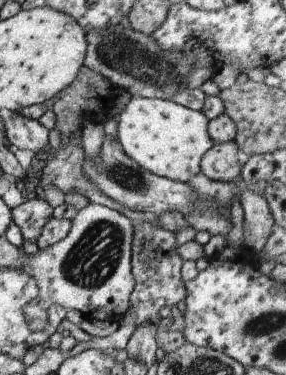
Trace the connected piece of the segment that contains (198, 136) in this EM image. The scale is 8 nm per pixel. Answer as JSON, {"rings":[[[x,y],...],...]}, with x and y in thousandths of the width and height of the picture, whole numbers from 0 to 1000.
{"rings":[[[476,253],[409,307],[406,368],[430,403],[503,453],[605,483],[650,488],[703,459],[706,416],[752,387],[727,363],[727,315],[615,272]]]}

